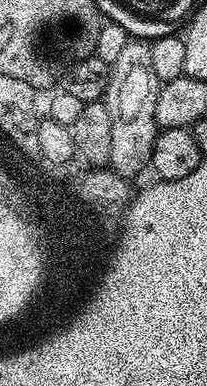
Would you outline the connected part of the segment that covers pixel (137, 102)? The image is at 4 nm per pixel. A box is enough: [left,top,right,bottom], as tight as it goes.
[102,40,162,180]

